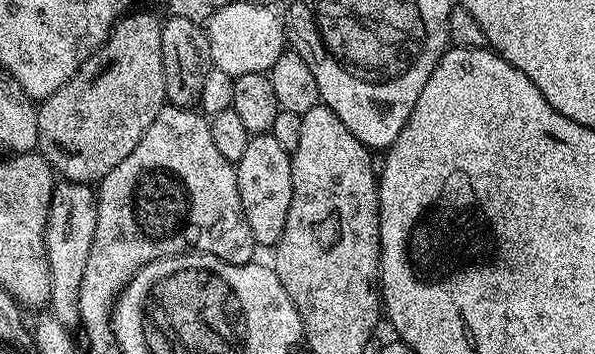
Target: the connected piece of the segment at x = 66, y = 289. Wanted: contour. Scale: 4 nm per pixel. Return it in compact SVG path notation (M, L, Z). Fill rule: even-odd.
M86 184L55 185L46 221L46 255L50 265L49 313L65 330L74 332L81 327L80 284L84 280L84 267L88 265L88 252L96 230L96 194Z

